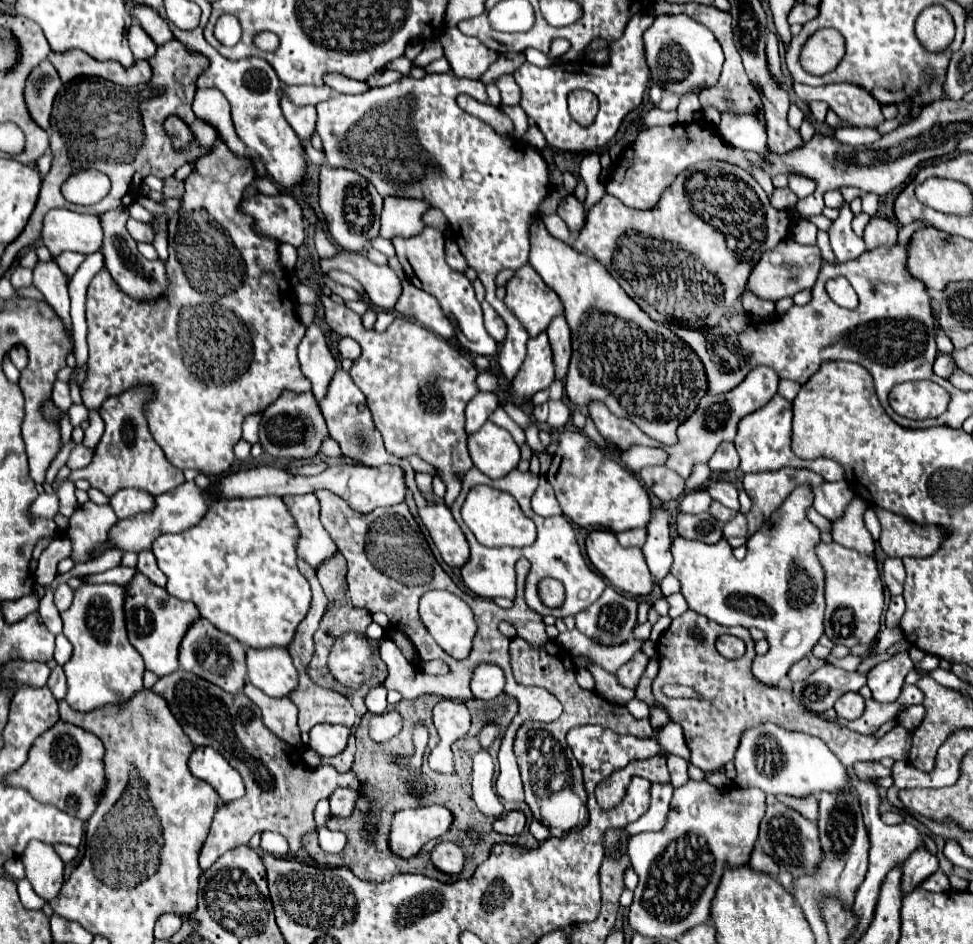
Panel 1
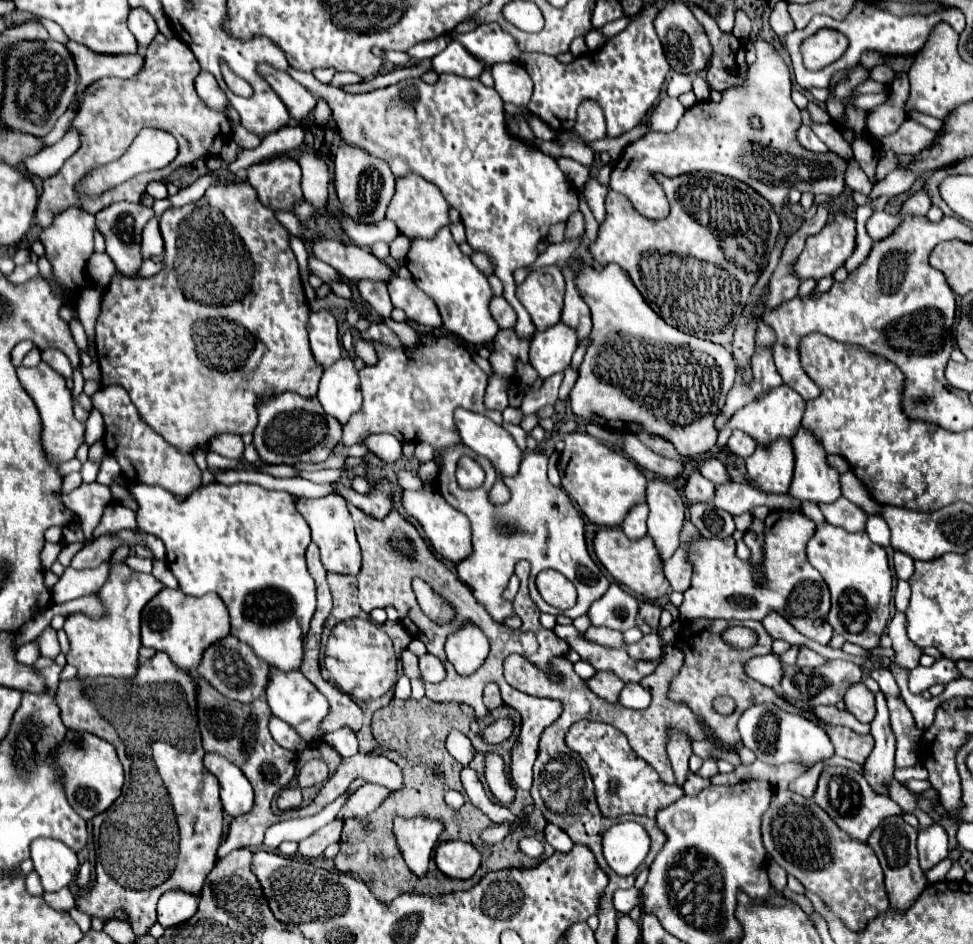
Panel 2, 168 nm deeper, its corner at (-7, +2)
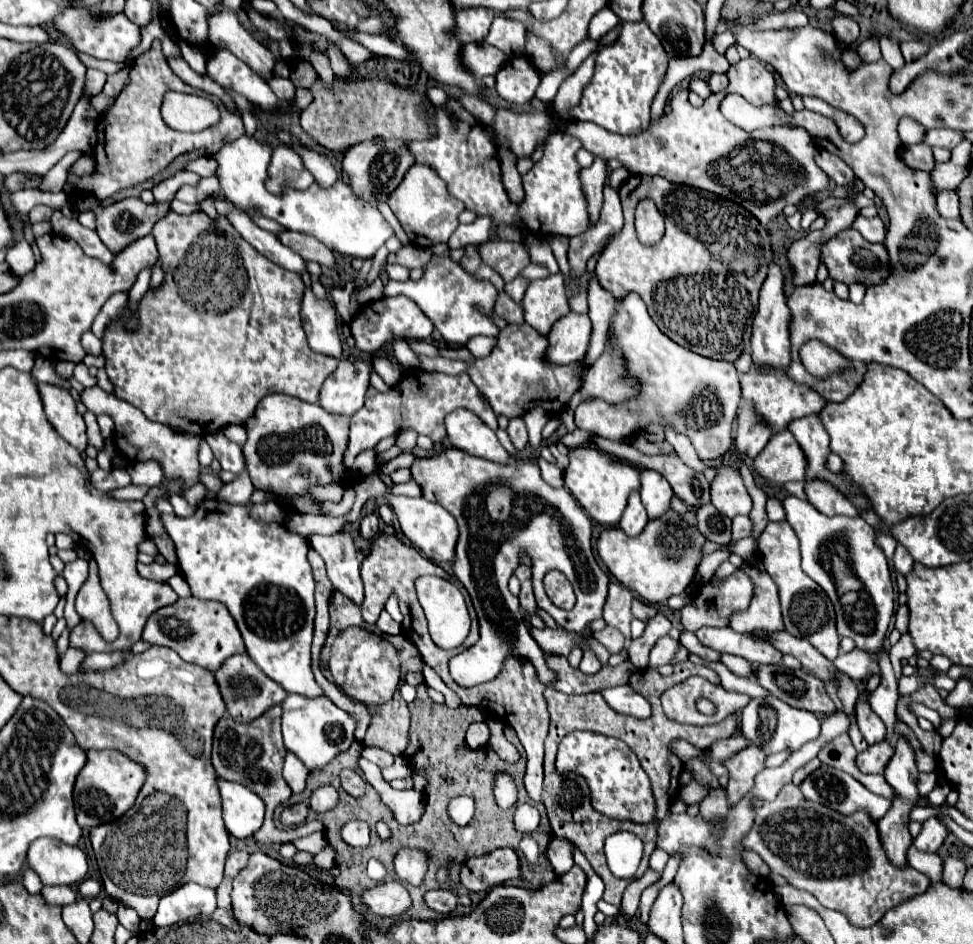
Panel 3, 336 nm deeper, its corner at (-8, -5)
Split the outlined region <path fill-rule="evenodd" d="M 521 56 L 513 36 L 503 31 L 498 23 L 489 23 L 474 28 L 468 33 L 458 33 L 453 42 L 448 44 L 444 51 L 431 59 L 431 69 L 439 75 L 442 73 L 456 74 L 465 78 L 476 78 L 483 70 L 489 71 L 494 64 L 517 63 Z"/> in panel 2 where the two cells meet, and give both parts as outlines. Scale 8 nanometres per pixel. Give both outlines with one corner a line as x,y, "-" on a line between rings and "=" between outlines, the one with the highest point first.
498,23
485,24
468,33
458,33
453,41
462,44
487,71
498,62
517,63
521,56
513,36
503,31
=
457,41
450,42
444,51
431,59
431,69
439,75
448,73
476,79
483,71
478,60
473,58

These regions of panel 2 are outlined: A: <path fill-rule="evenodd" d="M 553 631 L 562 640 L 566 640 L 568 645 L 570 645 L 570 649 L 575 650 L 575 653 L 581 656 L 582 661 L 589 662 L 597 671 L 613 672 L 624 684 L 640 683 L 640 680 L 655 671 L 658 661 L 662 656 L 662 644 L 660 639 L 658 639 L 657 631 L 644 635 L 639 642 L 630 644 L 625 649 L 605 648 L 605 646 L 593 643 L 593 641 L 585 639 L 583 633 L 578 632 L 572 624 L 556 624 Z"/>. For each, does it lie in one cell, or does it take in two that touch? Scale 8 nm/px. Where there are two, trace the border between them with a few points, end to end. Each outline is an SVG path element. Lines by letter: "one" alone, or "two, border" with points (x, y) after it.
A: two, border (625, 649), (634, 659), (657, 661)

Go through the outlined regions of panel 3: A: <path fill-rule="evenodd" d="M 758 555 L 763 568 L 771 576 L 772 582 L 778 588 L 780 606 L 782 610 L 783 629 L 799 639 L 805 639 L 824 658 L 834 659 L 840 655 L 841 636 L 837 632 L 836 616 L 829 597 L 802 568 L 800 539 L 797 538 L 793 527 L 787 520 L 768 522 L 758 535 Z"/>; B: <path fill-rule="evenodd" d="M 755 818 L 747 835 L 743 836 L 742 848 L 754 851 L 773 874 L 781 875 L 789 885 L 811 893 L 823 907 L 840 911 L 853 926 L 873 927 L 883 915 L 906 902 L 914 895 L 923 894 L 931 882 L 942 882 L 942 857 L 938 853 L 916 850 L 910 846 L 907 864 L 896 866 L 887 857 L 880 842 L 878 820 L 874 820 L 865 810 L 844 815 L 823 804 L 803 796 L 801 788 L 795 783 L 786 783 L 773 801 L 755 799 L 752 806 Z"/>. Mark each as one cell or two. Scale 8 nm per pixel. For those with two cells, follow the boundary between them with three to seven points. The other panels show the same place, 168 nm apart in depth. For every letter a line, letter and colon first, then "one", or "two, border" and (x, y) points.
A: one
B: two, border (907, 864), (923, 872), (932, 881)

